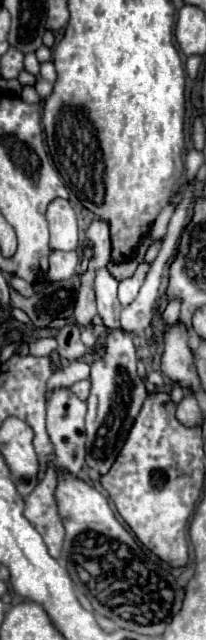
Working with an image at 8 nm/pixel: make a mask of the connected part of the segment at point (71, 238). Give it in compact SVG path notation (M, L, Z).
M54 198L48 206L50 246L52 250L76 250L78 248L78 222L76 212L66 198Z

